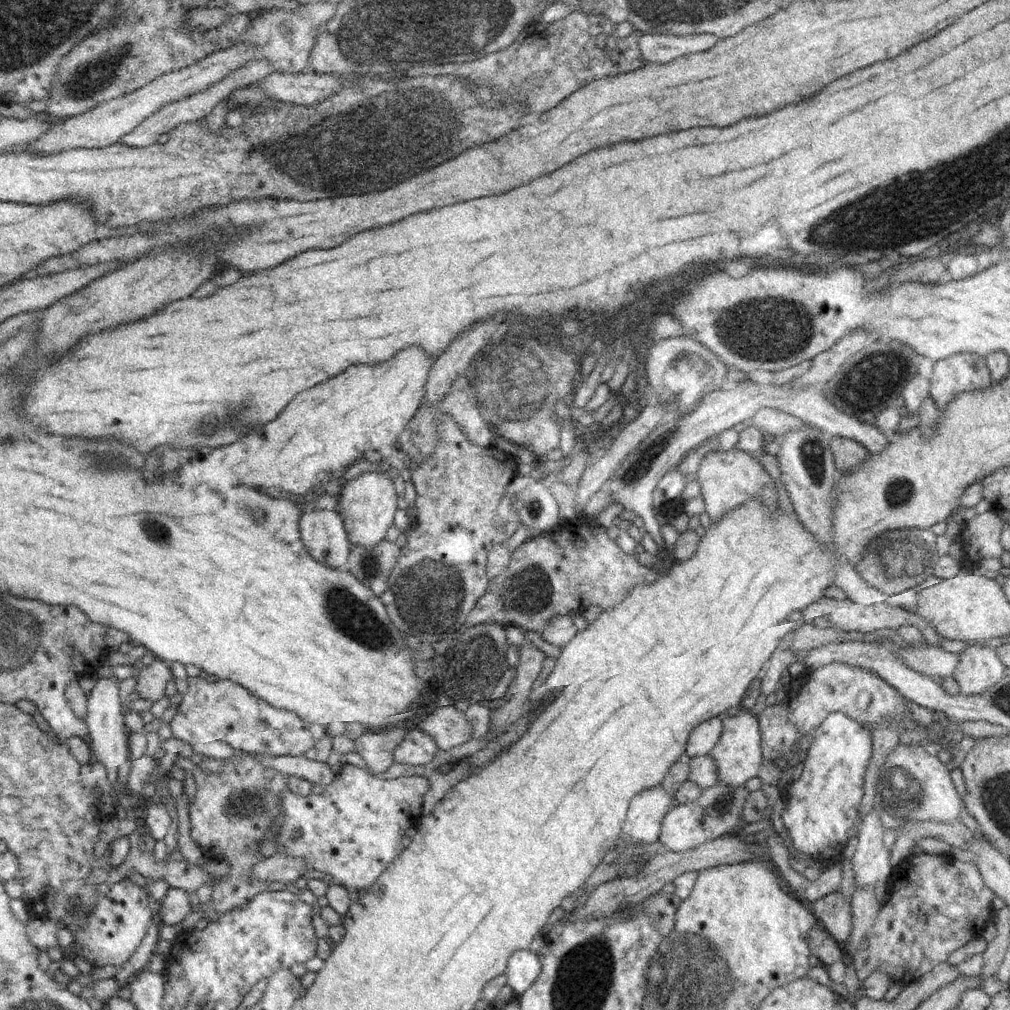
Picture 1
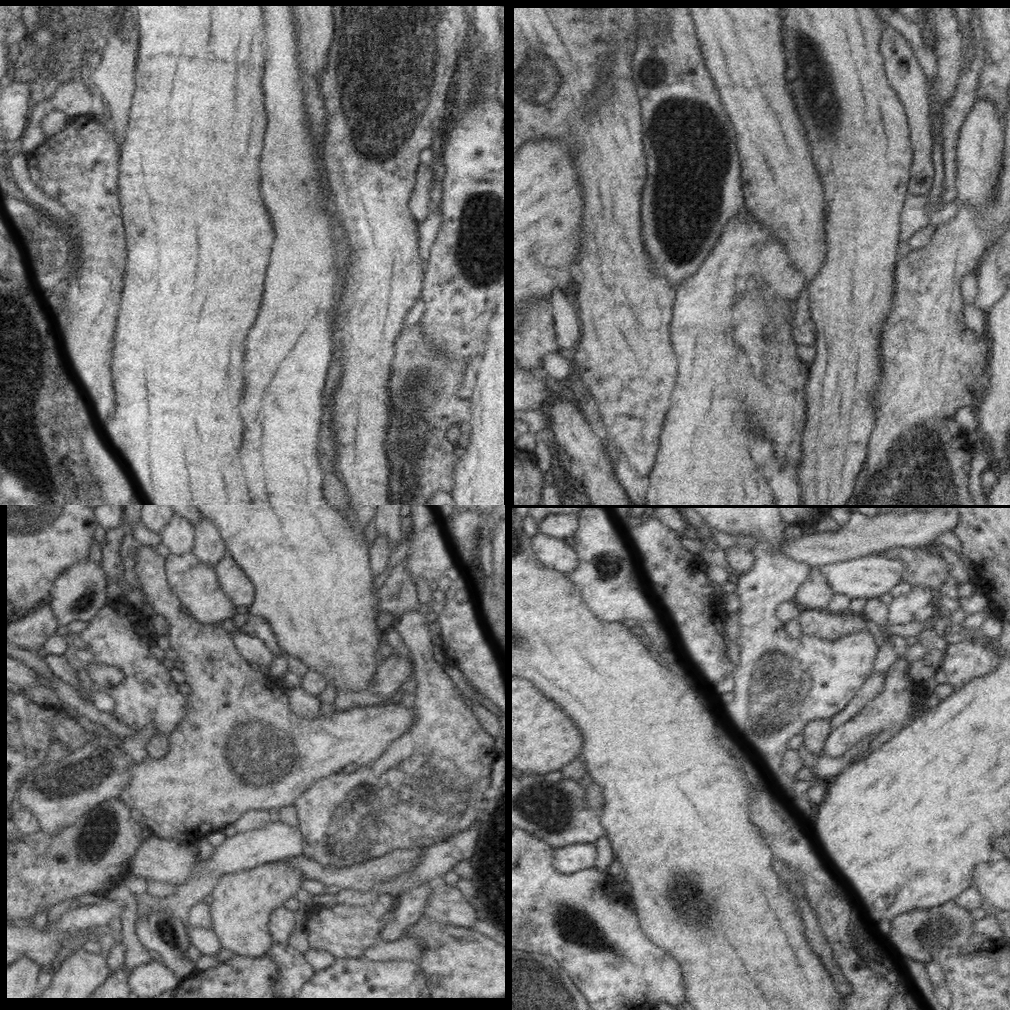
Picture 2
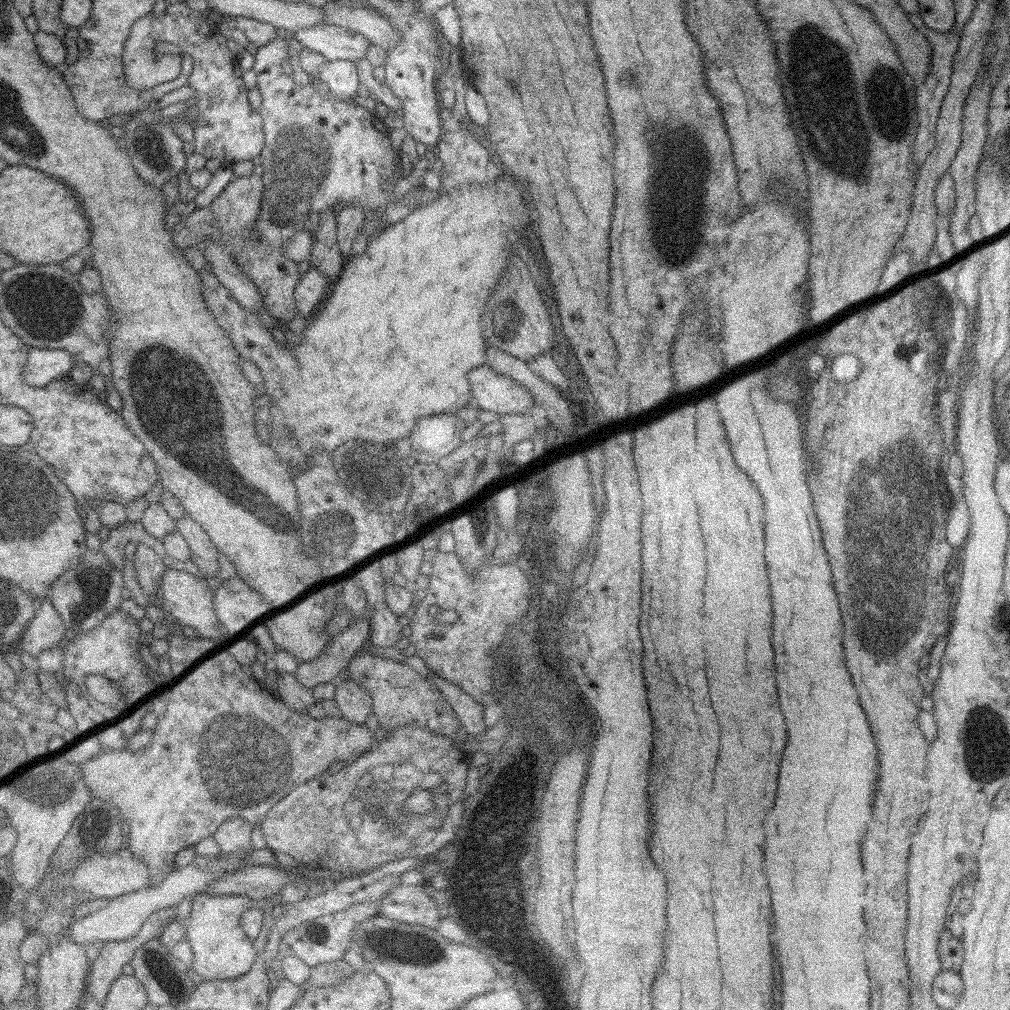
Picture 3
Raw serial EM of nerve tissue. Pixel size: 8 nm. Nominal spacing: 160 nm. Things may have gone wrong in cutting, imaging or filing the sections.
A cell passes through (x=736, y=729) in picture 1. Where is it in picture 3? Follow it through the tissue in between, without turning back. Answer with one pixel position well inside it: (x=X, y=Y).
(x=188, y=600)

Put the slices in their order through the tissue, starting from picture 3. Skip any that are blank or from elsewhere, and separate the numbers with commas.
3, 2, 1

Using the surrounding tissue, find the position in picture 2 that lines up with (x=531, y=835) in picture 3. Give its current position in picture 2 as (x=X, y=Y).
(x=36, y=343)

